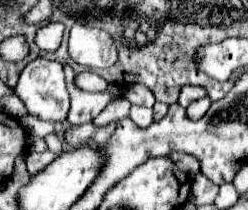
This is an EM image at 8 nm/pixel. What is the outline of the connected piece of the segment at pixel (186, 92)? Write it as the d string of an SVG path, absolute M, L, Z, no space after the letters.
M184 86L182 92L180 92L180 98L178 98L178 104L186 108L190 102L194 102L198 98L204 98L204 96L206 96L204 88L200 88L200 86Z

